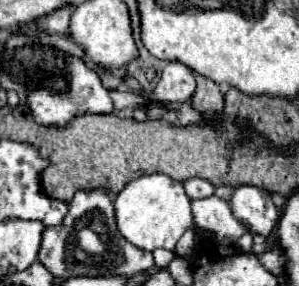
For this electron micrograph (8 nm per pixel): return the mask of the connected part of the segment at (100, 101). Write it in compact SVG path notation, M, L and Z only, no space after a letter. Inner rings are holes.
M66 56L66 60L68 60L68 72L70 72L70 80L68 80L70 90L54 92L50 88L38 86L36 90L26 92L26 104L30 106L34 120L44 126L50 126L50 124L66 126L72 118L82 116L82 114L114 114L114 104L112 104L110 92L102 86L100 78L90 68L86 68L86 64L80 58Z

